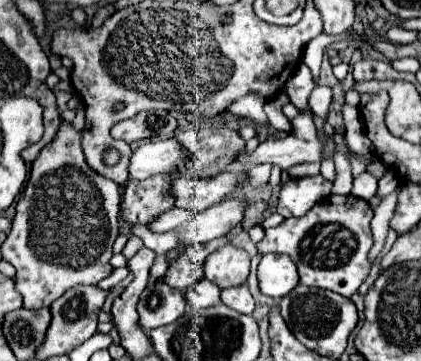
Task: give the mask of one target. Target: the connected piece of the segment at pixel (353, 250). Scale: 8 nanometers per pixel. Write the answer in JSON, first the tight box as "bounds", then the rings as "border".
{"bounds":[257,195,373,297],"border":[[[329,195],[315,203],[303,217],[285,219],[277,227],[265,229],[265,239],[257,249],[259,253],[287,253],[297,265],[303,285],[331,289],[343,297],[351,297],[371,271],[371,211],[373,209],[367,201],[353,195]]]}

